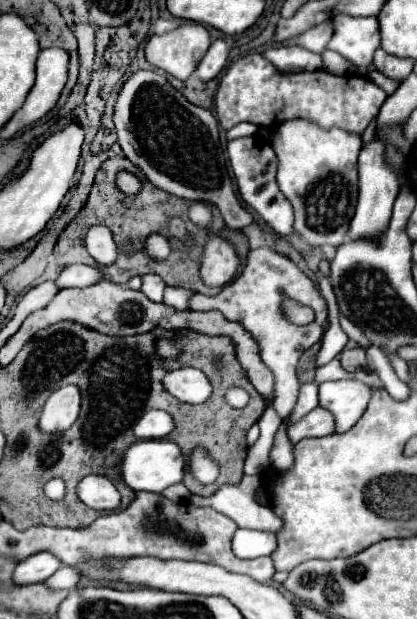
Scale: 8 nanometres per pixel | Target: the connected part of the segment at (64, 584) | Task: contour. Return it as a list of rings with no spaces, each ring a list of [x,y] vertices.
[[[60,567],[50,579],[48,579],[48,585],[54,587],[54,589],[74,589],[82,579],[82,573],[74,567]]]

